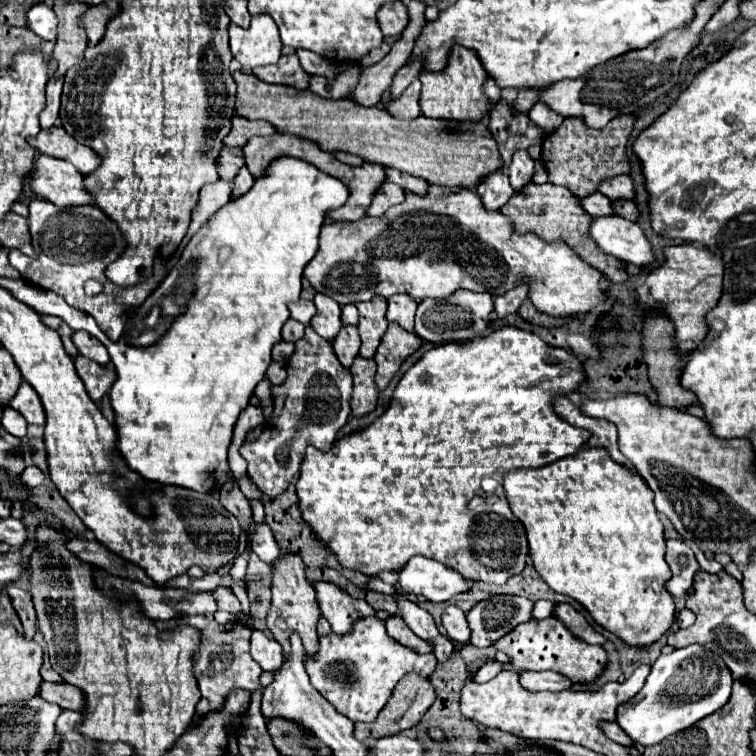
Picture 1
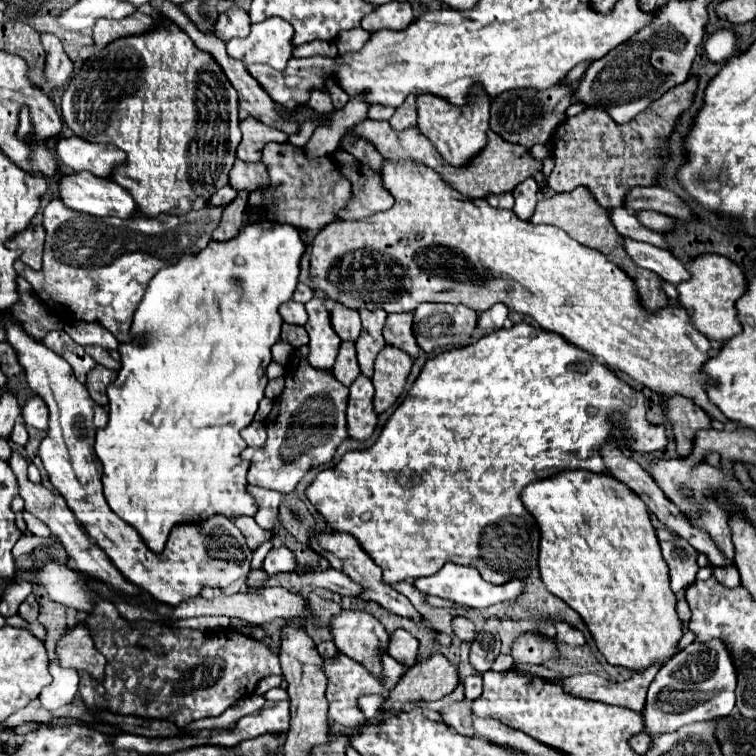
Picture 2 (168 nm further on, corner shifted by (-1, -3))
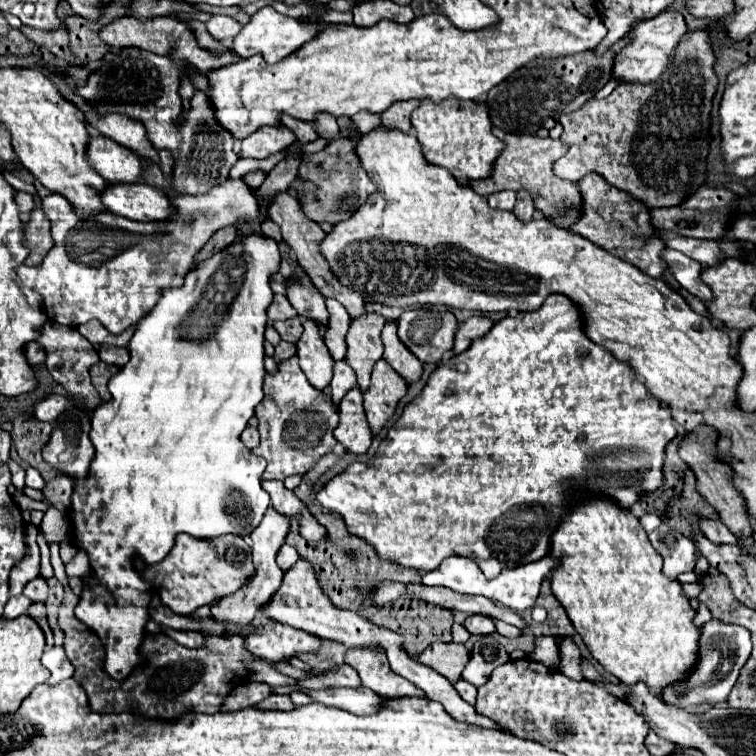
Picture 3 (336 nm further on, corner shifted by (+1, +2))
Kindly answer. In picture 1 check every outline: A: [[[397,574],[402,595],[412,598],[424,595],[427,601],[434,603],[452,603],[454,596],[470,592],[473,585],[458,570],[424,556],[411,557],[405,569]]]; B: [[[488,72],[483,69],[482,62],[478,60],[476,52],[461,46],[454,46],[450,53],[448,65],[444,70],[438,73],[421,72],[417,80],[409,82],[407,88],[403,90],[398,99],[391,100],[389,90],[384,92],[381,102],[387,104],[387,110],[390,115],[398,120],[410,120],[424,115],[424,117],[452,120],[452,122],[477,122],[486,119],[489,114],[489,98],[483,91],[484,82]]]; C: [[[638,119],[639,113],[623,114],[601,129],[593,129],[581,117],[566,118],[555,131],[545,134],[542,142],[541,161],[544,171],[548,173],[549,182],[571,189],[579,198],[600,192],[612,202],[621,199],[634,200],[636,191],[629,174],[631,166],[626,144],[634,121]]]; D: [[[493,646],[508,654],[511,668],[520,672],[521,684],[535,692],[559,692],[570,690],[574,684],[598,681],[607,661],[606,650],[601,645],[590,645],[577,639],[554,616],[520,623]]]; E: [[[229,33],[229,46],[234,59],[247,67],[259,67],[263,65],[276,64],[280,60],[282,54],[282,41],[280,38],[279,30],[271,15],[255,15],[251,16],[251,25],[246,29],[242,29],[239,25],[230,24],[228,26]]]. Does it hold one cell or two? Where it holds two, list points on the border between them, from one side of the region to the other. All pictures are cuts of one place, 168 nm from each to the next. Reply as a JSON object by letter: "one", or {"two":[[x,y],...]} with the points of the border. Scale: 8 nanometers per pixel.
{"A":"one","B":{"two":[[418,78],[420,81],[418,104],[421,113]]},"C":{"two":[[628,174],[622,173],[611,176],[598,187],[599,191]]},"D":{"two":[[520,672],[526,669],[556,670],[567,676],[574,683]]},"E":"one"}

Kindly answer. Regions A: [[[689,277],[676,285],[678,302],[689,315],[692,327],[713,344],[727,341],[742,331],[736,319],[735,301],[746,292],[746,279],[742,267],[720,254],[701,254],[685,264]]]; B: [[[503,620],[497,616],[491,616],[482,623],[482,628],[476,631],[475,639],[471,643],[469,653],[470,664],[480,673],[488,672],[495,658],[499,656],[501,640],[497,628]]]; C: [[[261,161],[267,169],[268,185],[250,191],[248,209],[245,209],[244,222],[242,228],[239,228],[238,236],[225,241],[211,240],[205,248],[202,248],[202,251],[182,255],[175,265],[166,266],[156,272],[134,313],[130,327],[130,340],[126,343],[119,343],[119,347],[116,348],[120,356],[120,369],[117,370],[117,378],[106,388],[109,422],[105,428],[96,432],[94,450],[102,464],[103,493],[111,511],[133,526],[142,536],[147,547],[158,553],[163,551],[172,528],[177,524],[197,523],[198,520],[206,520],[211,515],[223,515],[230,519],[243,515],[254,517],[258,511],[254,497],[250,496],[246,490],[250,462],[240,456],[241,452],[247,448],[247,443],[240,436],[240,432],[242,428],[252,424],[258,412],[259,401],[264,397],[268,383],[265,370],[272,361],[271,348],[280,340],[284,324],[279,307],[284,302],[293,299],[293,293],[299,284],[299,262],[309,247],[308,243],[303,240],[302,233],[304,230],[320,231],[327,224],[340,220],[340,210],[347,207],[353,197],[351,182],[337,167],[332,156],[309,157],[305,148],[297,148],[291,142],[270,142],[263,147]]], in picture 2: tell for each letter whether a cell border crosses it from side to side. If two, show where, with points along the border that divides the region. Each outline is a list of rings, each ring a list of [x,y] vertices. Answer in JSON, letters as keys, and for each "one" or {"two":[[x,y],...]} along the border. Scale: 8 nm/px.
{"A":"one","B":"one","C":{"two":[[248,207],[260,206],[270,220],[291,223],[302,231]]}}

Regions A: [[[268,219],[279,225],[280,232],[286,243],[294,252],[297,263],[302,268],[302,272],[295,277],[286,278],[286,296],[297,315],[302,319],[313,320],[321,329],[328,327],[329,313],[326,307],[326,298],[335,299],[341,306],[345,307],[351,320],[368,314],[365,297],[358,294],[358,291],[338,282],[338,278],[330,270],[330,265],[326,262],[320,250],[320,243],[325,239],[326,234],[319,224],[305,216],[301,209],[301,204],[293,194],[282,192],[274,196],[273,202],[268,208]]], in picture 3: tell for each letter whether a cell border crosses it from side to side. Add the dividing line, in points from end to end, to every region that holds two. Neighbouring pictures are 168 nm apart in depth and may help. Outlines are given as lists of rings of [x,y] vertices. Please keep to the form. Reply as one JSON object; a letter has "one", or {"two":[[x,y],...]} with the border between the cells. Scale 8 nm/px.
{"A":{"two":[[302,271],[312,284],[325,298]]}}

